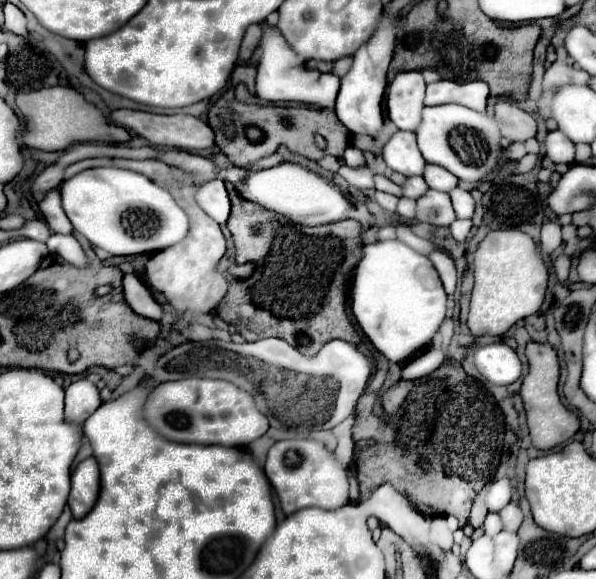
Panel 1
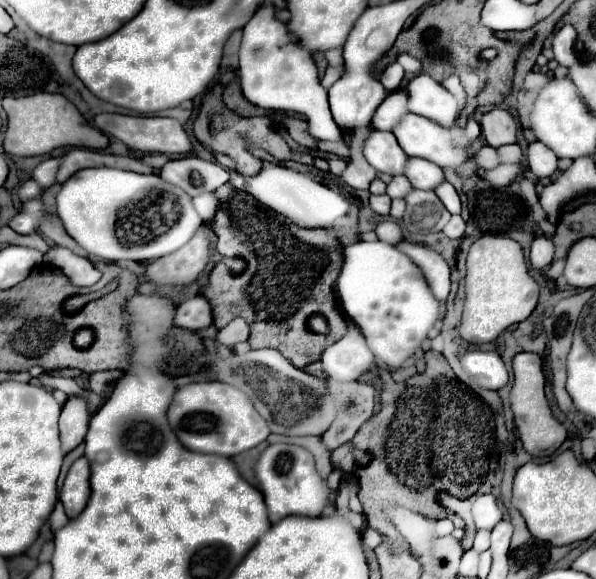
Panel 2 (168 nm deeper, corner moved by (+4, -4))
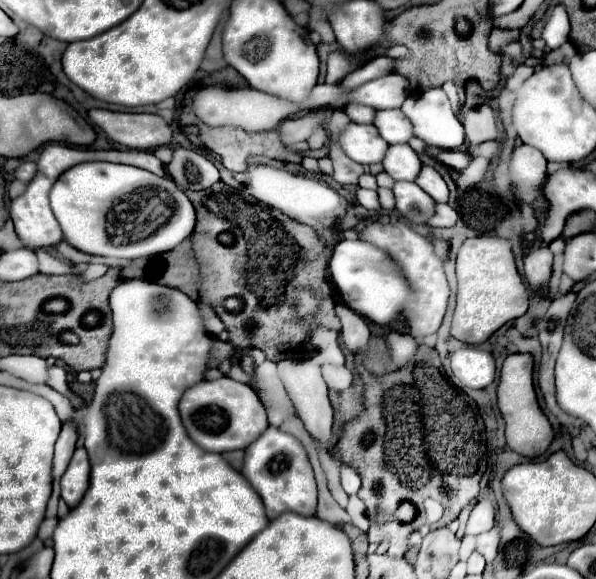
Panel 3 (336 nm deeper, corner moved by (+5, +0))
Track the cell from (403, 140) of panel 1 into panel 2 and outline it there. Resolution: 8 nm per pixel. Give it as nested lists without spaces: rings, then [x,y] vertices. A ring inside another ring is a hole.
[[[372,131],[364,143],[364,157],[376,171],[388,175],[402,175],[408,159],[390,131]]]

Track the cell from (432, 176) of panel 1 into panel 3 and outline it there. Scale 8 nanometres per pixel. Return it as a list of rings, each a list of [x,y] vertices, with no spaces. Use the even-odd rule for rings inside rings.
[[[389,145],[381,165],[395,181],[413,181],[421,171],[421,161],[409,145]]]

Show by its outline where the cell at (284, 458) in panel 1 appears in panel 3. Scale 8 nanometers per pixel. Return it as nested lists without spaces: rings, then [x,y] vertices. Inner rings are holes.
[[[267,427],[249,447],[245,449],[245,461],[241,475],[255,487],[261,495],[267,517],[275,519],[285,511],[293,511],[299,515],[315,515],[317,509],[317,485],[313,477],[311,463],[303,445],[289,433],[279,431],[277,427]]]

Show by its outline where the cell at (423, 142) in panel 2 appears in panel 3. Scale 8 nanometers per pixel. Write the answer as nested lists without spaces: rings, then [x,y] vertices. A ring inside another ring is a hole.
[[[389,109],[389,111],[377,111],[373,125],[377,127],[379,135],[387,143],[407,143],[413,137],[413,125],[409,119],[401,113],[401,109]]]

